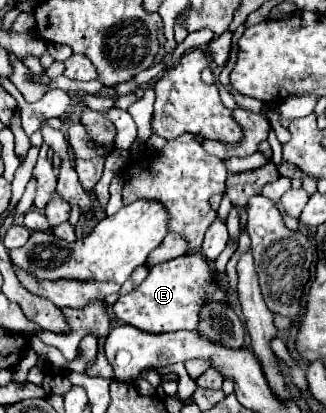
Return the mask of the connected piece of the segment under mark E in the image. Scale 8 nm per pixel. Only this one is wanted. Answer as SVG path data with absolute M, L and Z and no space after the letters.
M184 254L154 266L140 286L136 286L130 294L118 298L112 310L118 320L146 332L196 330L198 310L208 300L226 302L226 292L218 286L214 270L202 254Z

